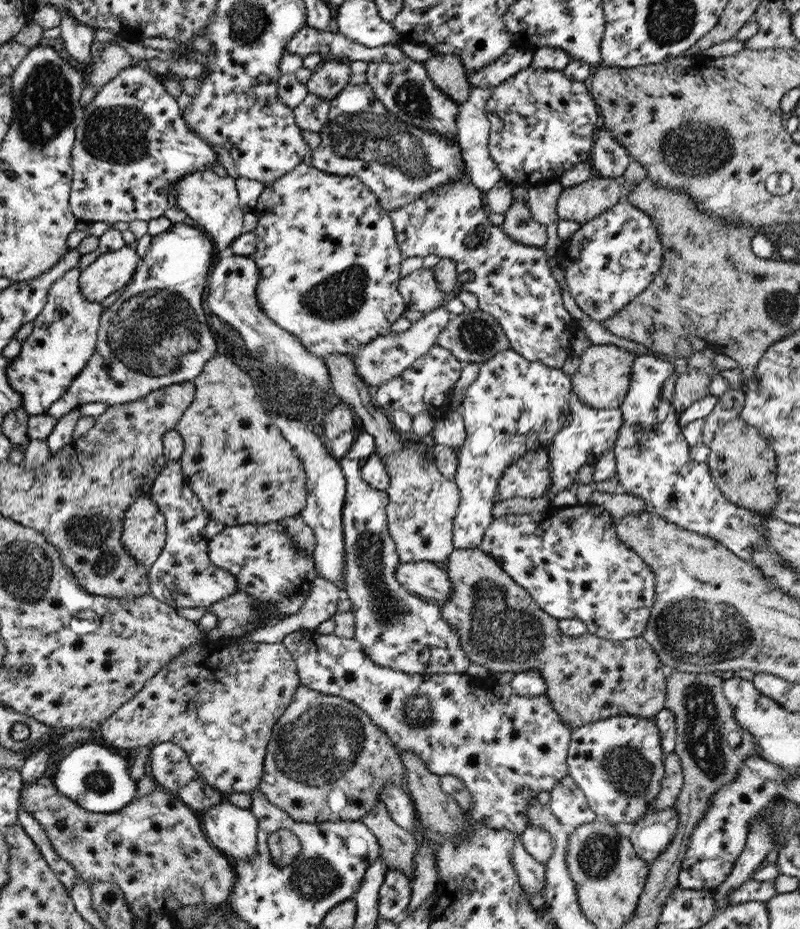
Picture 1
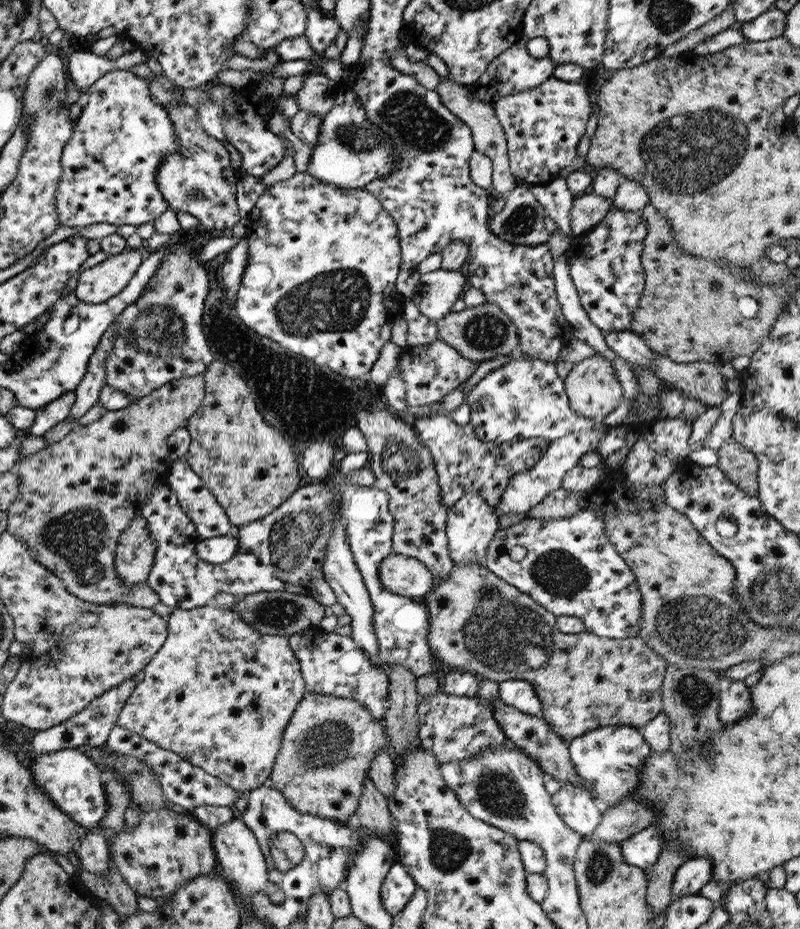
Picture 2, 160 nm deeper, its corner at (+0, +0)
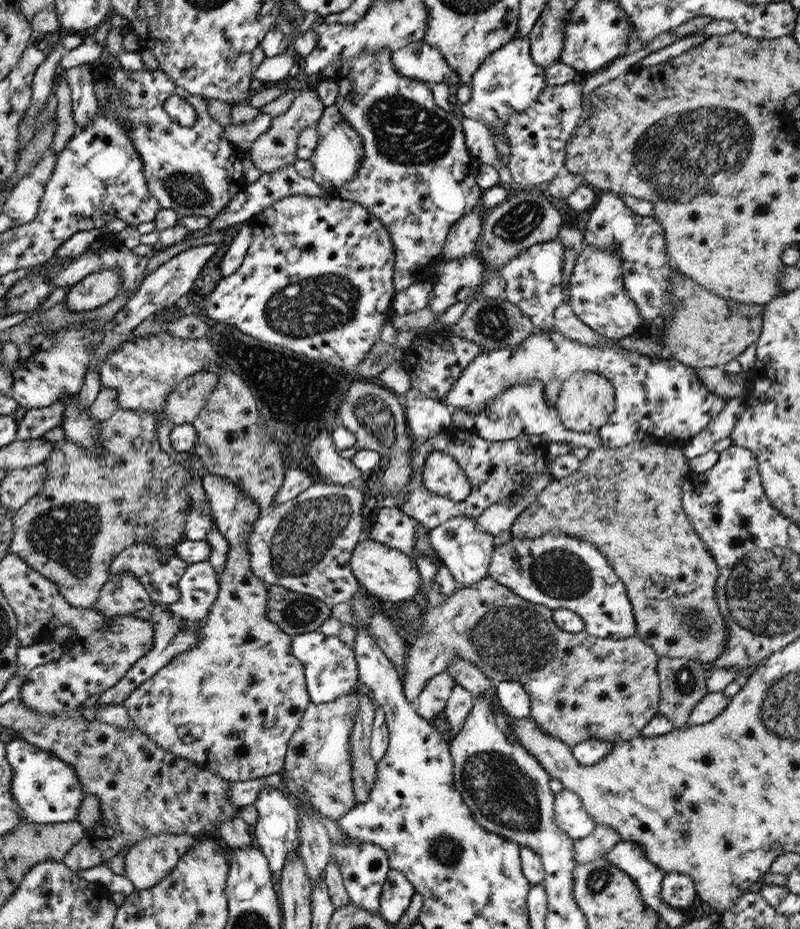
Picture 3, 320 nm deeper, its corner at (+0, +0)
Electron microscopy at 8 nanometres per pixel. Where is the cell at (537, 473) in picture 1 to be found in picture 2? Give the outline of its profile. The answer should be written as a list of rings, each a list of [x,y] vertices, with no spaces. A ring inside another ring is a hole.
[[[434,414],[409,421],[420,438],[421,444],[429,451],[436,481],[441,490],[441,505],[451,507],[464,493],[475,493],[492,508],[499,504],[499,497],[513,473],[531,468],[548,448],[549,441],[530,438],[514,443],[482,443],[475,435],[471,423],[455,424],[449,414]]]

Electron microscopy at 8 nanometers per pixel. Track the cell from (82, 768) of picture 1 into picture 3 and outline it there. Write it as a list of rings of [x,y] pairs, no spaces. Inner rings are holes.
[[[22,739],[4,744],[5,760],[13,773],[10,780],[11,798],[23,823],[53,824],[73,821],[85,792],[78,785],[70,764],[65,764],[50,752]]]

